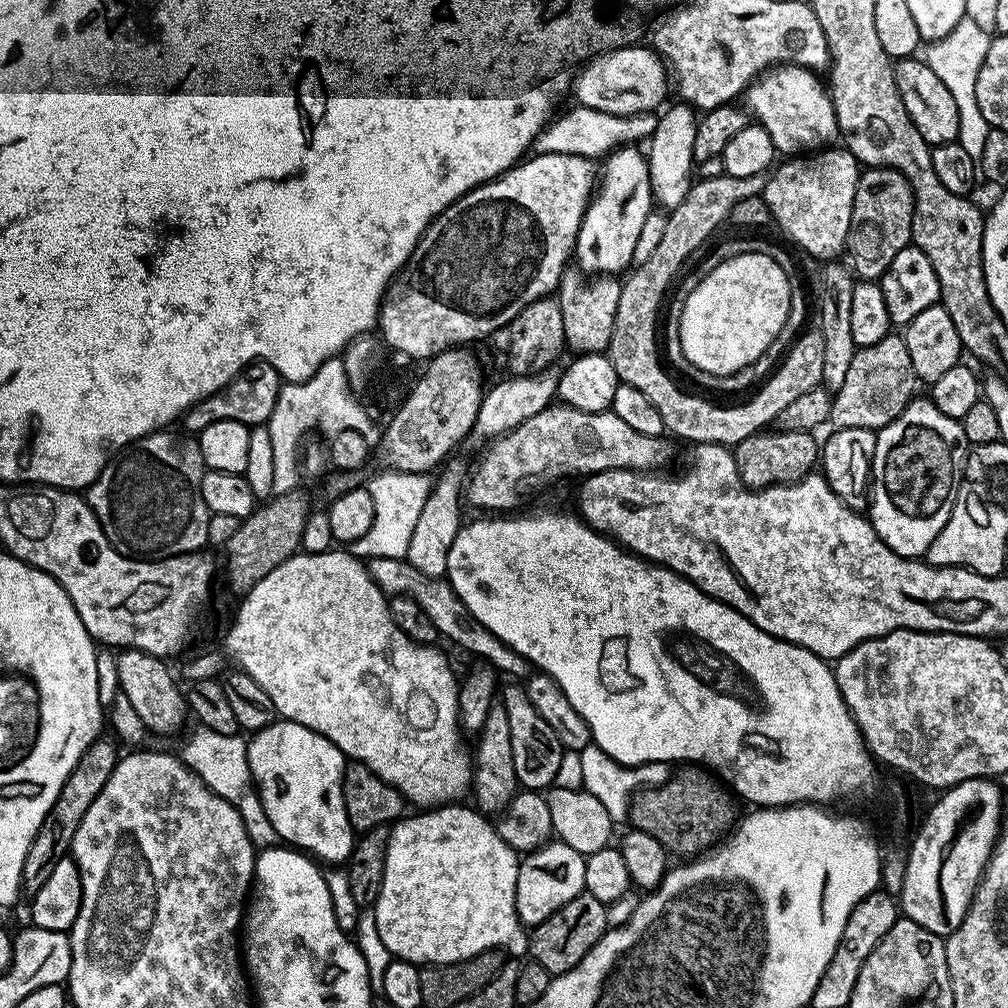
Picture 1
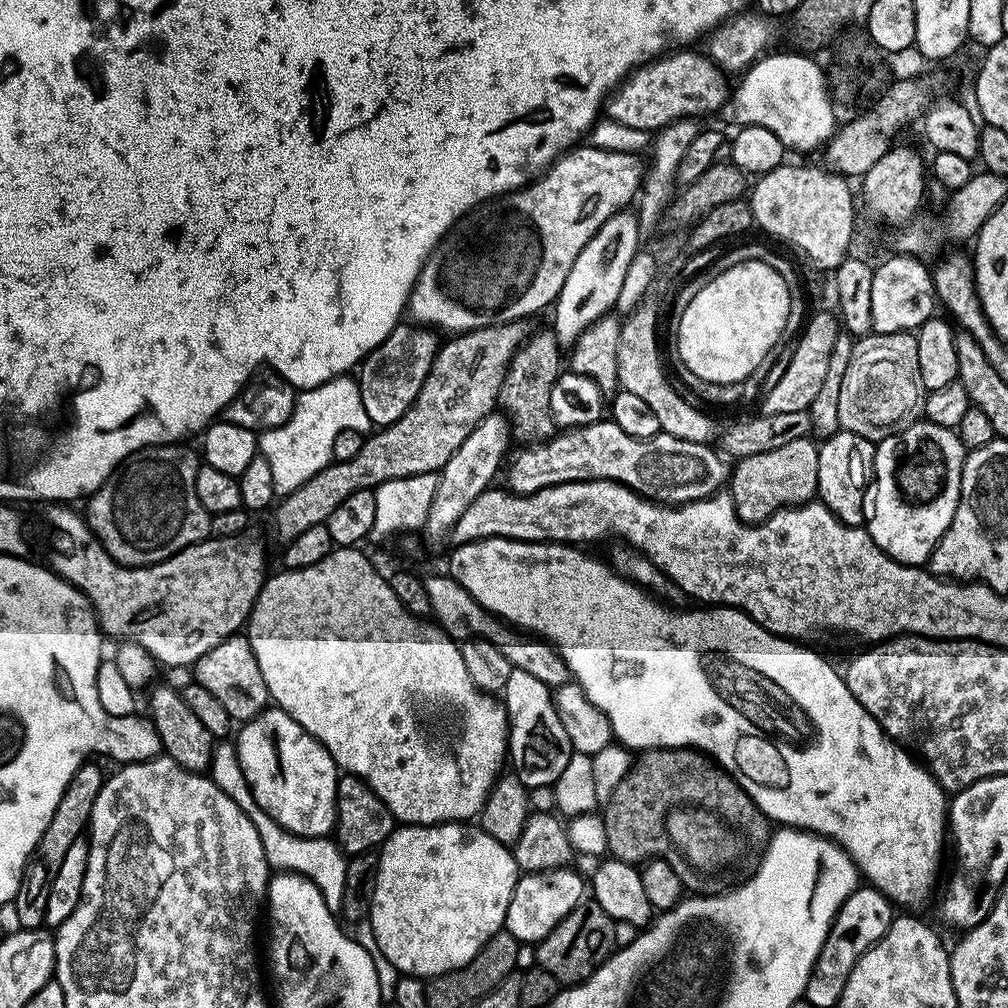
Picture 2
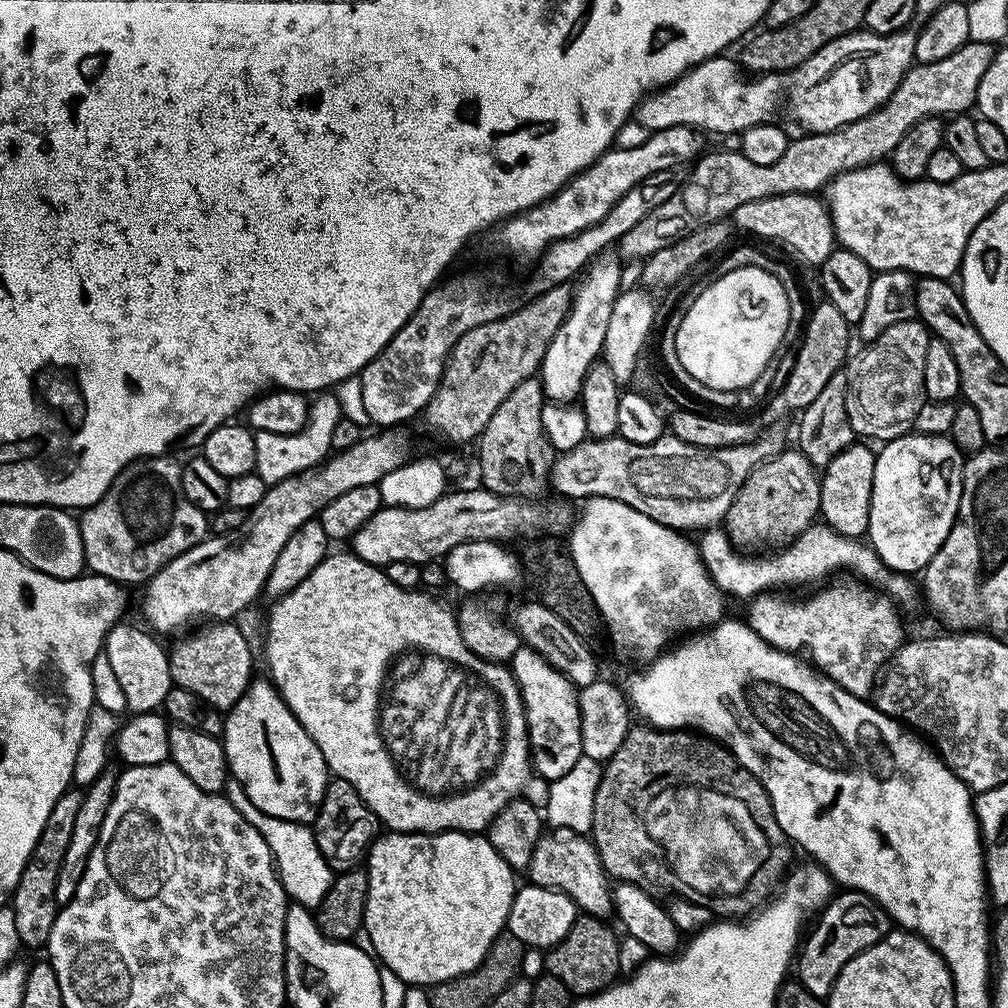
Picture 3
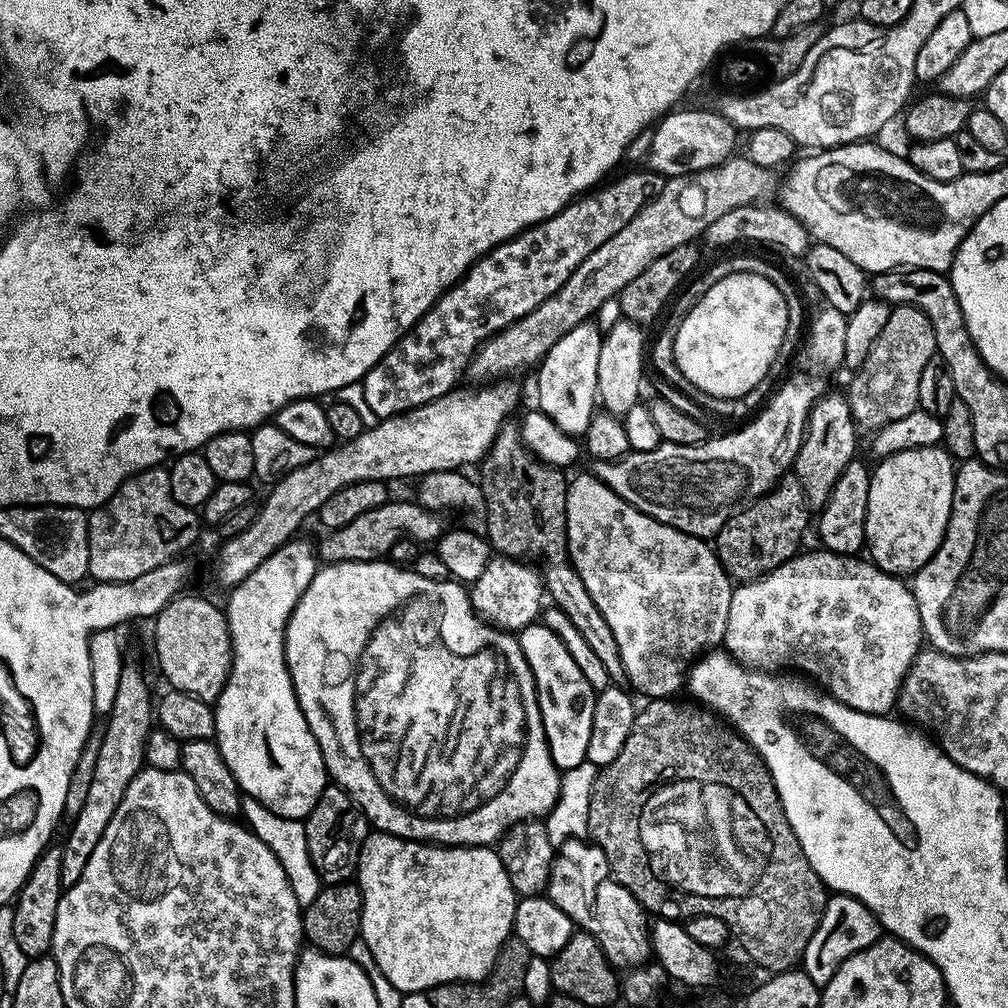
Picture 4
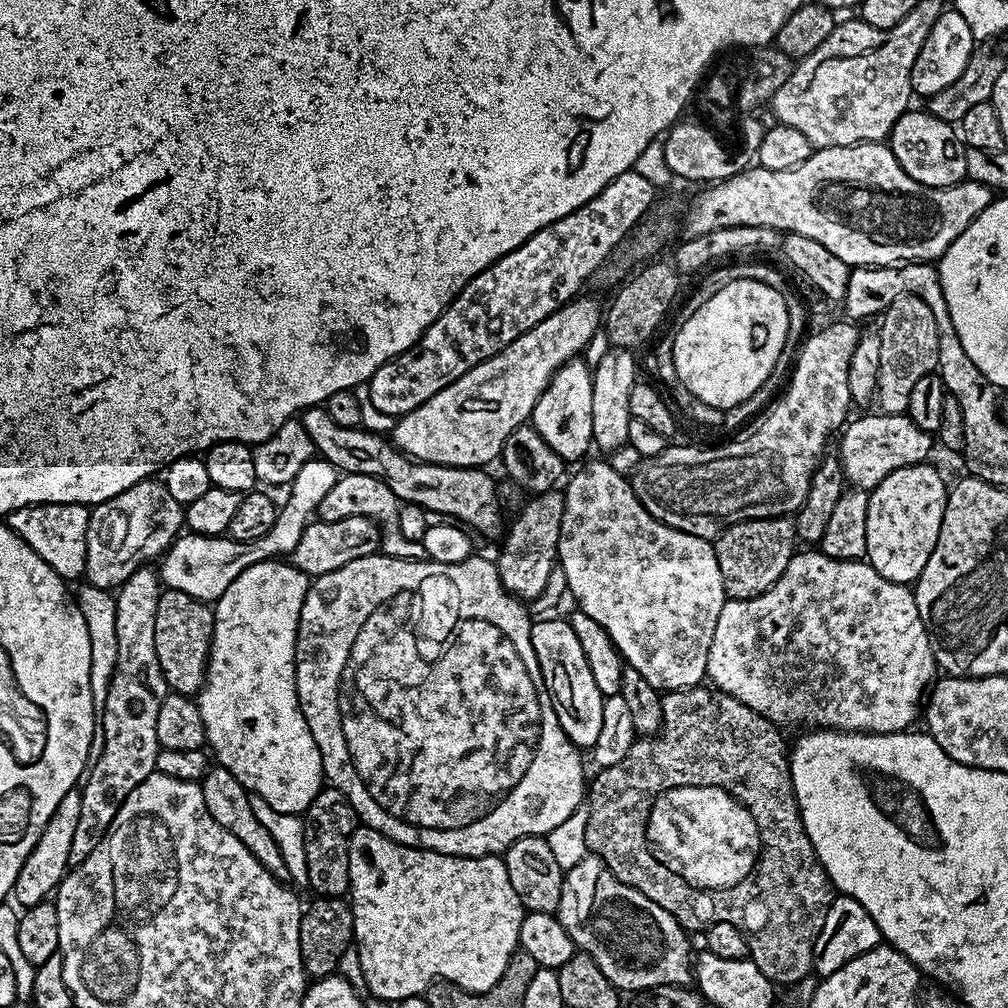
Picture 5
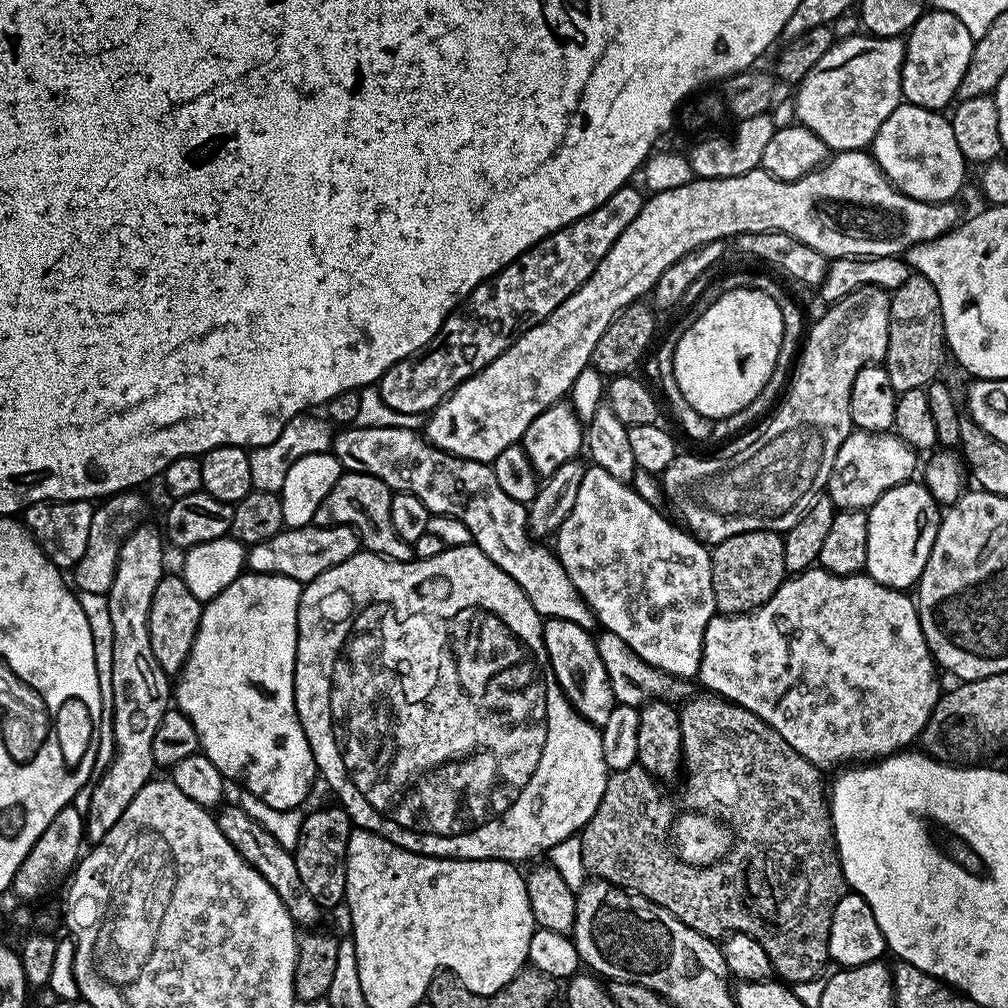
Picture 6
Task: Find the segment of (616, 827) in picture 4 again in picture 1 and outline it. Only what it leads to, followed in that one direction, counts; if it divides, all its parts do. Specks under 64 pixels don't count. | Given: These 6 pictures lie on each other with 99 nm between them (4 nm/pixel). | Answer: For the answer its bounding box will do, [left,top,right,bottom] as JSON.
[630,766,737,858]

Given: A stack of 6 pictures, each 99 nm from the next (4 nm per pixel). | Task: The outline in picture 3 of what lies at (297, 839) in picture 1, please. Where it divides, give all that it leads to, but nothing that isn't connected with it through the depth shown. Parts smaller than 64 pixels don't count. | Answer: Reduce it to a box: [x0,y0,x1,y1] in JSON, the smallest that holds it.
[224,679,330,825]

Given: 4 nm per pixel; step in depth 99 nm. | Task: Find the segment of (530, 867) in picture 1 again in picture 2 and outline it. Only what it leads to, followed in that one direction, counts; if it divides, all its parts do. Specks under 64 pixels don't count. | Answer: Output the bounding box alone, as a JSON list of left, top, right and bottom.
[504,867,586,946]

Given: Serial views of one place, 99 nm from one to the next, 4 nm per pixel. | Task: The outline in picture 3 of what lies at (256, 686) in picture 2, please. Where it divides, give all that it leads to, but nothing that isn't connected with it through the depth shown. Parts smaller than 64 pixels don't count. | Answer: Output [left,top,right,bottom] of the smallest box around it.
[169,622,254,710]

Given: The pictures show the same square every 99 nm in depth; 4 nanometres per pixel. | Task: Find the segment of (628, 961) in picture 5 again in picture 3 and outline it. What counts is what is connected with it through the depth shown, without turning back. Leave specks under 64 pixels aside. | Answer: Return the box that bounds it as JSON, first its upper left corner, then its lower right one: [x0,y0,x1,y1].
[526,827,613,918]

